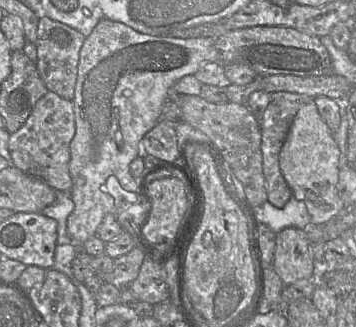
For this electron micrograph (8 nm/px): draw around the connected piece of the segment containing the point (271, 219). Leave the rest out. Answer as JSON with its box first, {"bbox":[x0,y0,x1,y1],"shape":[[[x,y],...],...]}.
{"bbox":[254,196,311,233],"shape":[[[293,196],[283,208],[277,208],[266,201],[254,207],[254,211],[258,223],[267,225],[274,233],[287,227],[308,230],[311,226],[310,215],[305,203]]]}

